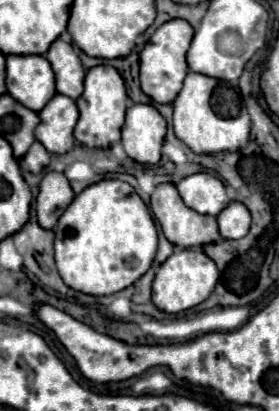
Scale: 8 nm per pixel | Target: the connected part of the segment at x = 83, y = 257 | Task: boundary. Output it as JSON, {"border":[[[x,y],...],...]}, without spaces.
{"border":[[[102,179],[74,197],[54,227],[56,267],[64,283],[88,295],[112,295],[138,281],[152,265],[158,233],[140,195],[120,179]]]}

